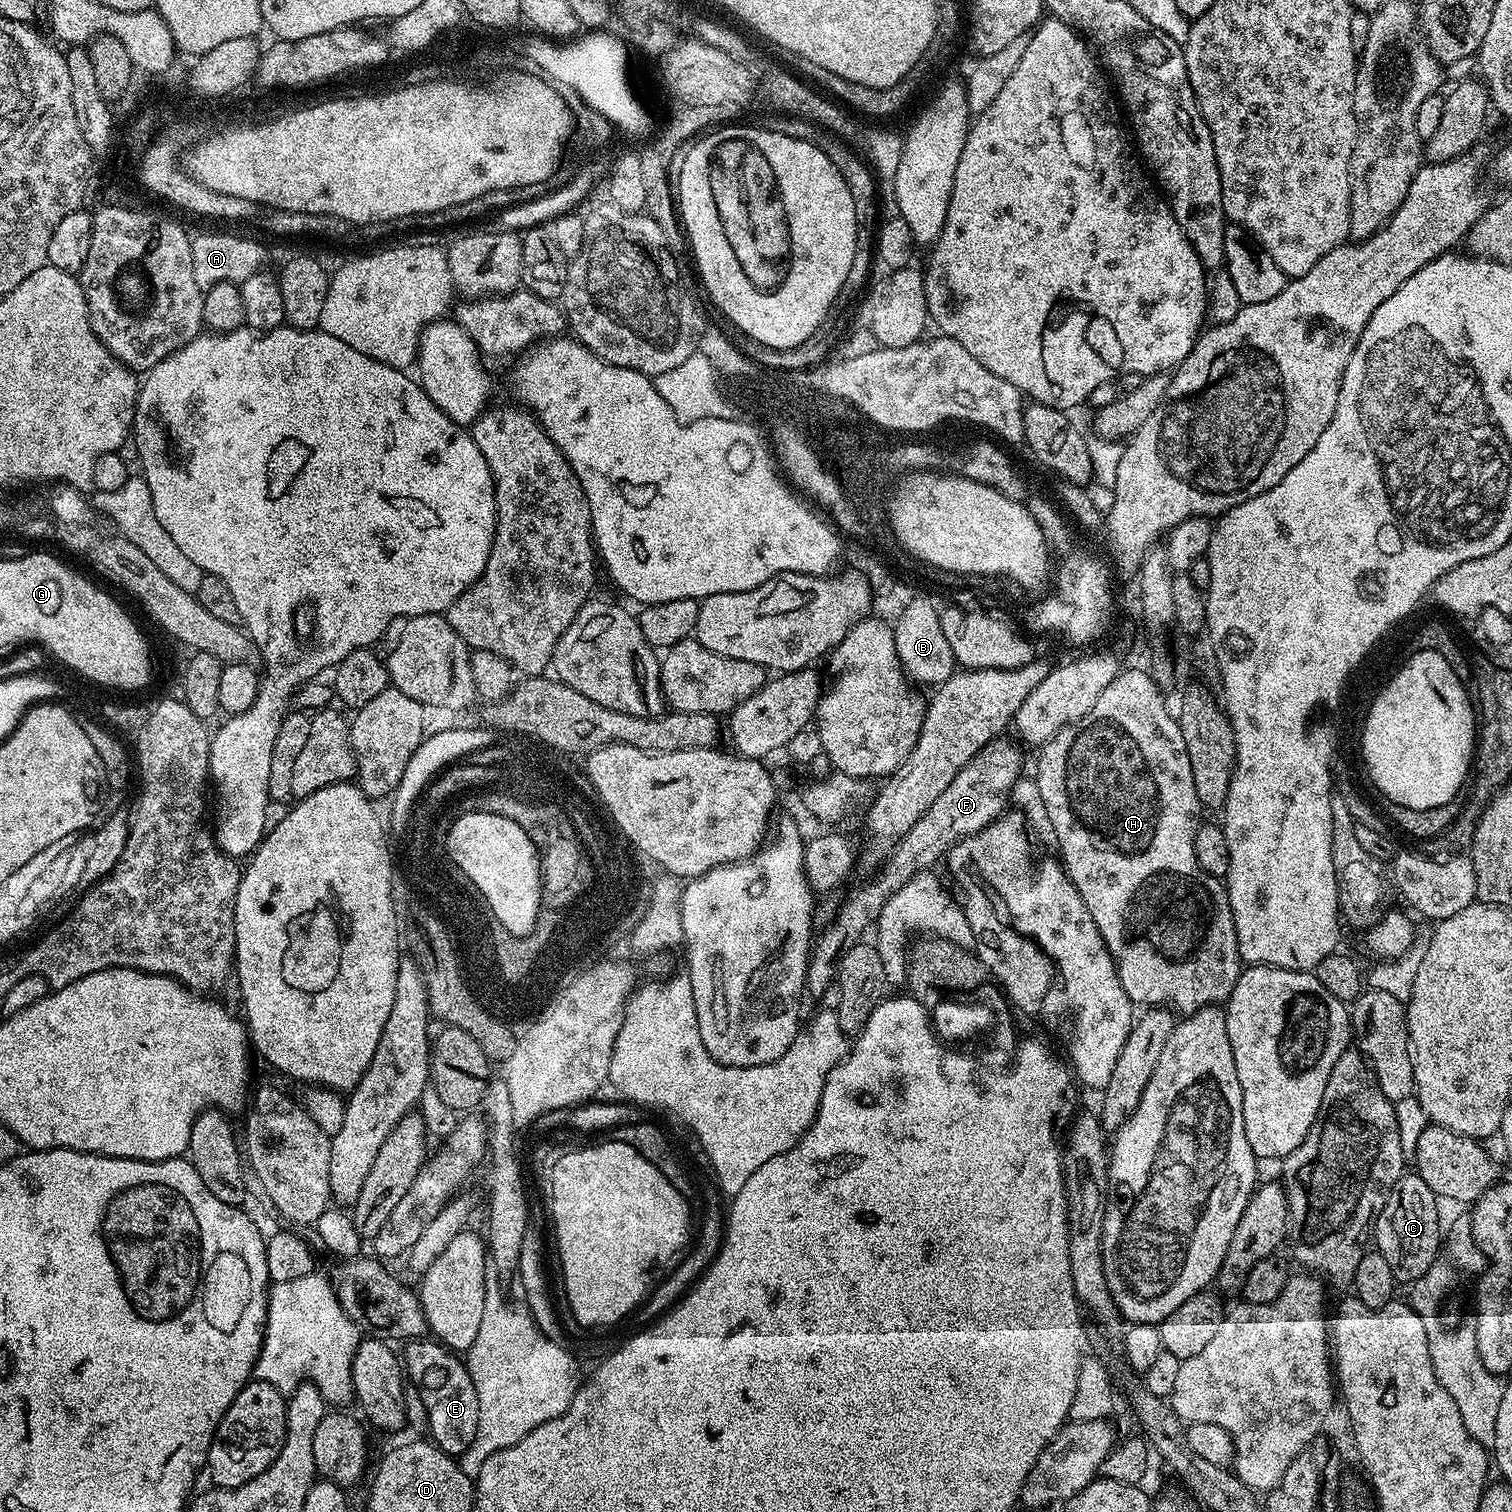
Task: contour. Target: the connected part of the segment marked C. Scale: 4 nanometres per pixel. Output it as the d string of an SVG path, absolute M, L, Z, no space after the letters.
M1405 1174L1394 1182L1386 1198L1386 1206L1382 1206L1376 1216L1374 1248L1382 1254L1382 1258L1386 1258L1394 1278L1404 1286L1422 1278L1422 1274L1437 1263L1439 1256L1436 1255L1442 1252L1442 1217L1435 1209L1435 1194L1420 1176Z

